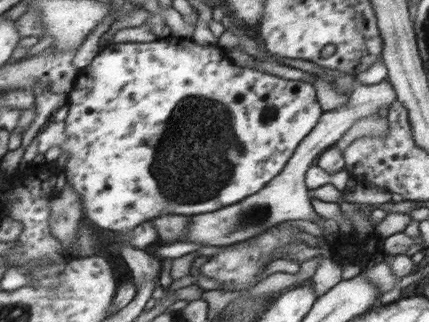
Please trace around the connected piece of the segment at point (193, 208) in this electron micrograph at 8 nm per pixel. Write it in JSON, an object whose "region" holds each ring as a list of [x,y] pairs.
{"region":[[[169,35],[151,42],[111,42],[98,52],[87,67],[79,70],[77,88],[67,94],[68,115],[64,119],[67,140],[61,146],[61,154],[67,155],[67,166],[62,170],[69,185],[83,195],[84,218],[93,222],[93,226],[95,214],[105,214],[103,218],[105,226],[111,226],[109,230],[127,234],[135,230],[139,224],[151,221],[151,218],[157,218],[159,215],[183,214],[194,217],[198,214],[215,212],[241,203],[245,198],[266,189],[284,172],[302,140],[313,132],[324,113],[318,101],[318,90],[313,83],[303,80],[285,80],[254,68],[237,66],[226,53],[226,50],[218,46],[202,46],[191,38]]]}

